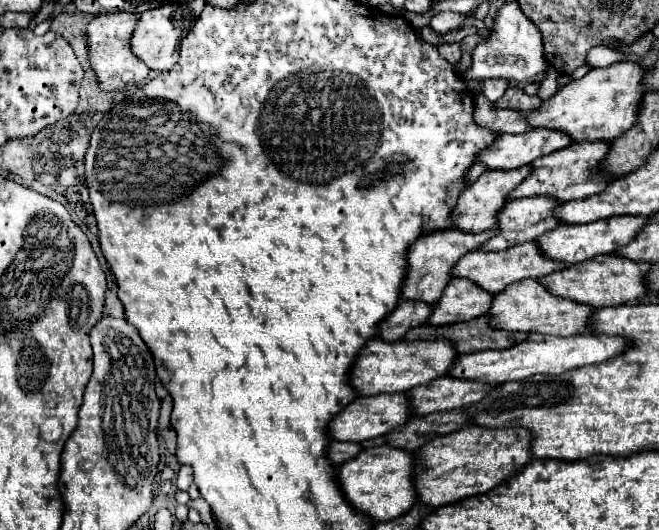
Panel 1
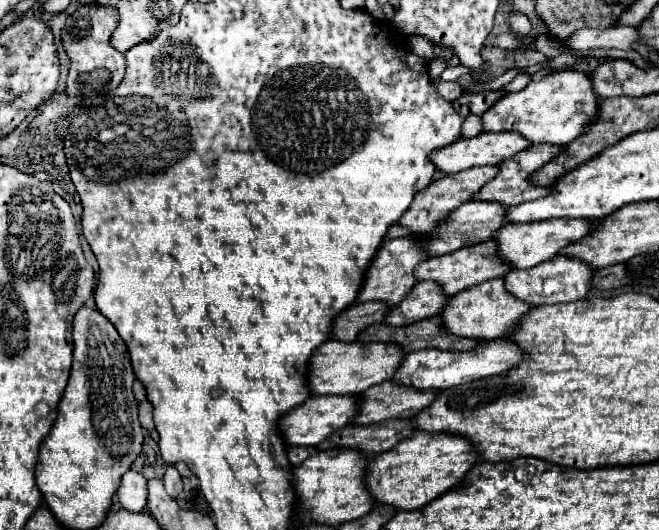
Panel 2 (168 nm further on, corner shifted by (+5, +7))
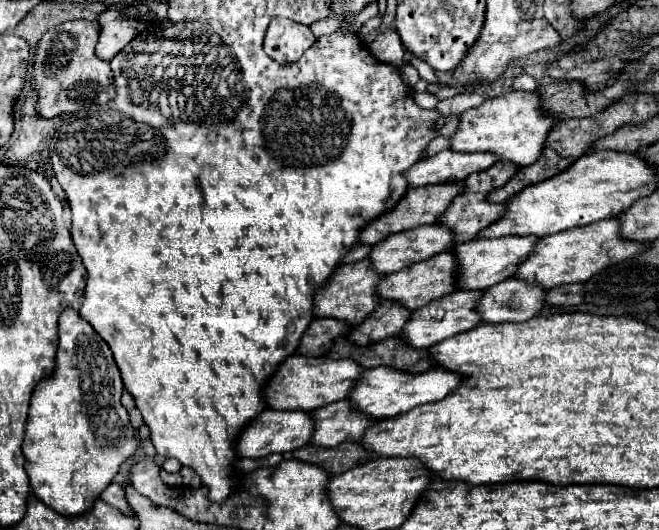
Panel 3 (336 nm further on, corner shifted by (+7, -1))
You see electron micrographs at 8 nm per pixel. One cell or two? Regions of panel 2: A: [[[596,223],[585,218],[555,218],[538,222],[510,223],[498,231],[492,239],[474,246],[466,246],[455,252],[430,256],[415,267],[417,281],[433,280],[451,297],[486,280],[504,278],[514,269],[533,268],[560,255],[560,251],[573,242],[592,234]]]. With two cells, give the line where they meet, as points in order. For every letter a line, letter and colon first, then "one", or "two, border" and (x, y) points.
A: two, border (491, 239), (497, 242), (499, 252), (514, 268)

